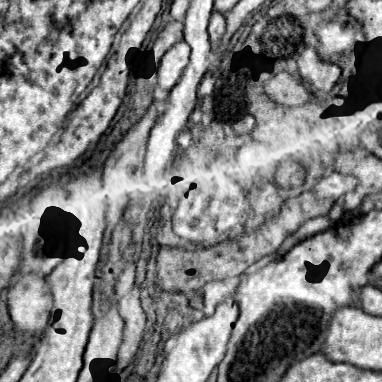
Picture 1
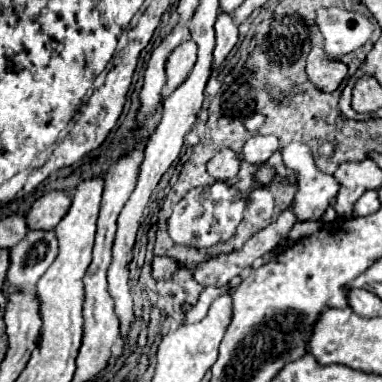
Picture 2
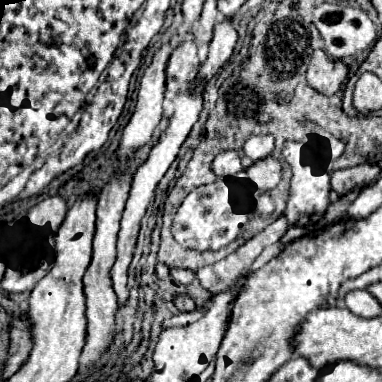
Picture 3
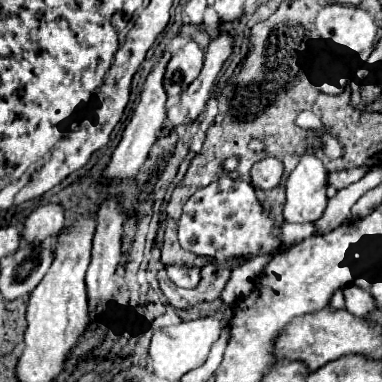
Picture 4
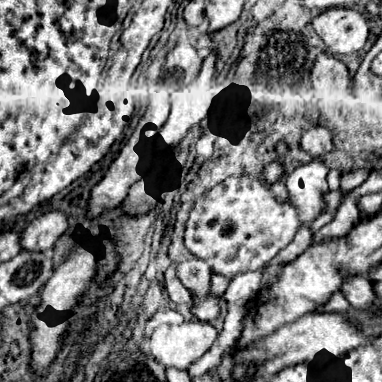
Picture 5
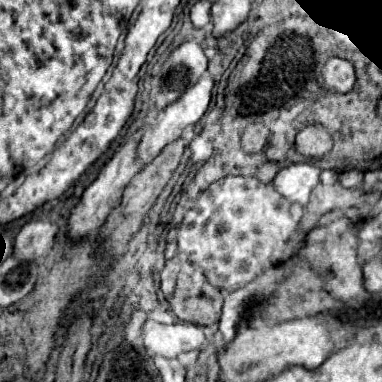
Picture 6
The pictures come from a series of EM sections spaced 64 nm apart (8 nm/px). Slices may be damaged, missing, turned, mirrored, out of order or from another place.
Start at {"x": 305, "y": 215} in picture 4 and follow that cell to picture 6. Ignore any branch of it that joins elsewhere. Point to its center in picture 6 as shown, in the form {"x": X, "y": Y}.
{"x": 296, "y": 182}

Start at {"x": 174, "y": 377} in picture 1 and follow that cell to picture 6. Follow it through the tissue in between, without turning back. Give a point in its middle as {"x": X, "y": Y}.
{"x": 170, "y": 341}

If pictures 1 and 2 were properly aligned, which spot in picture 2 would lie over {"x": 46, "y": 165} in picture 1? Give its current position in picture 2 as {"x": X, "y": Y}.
{"x": 53, "y": 162}

